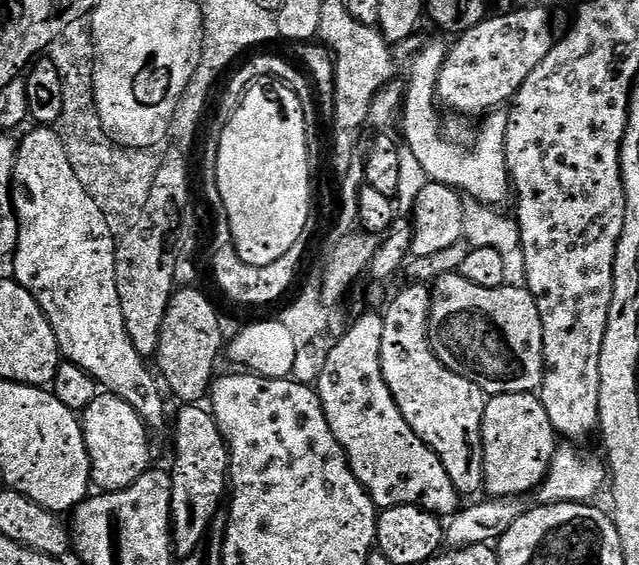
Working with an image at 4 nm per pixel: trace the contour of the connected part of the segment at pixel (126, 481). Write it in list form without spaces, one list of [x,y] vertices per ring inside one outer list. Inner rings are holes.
[[[98,393],[81,412],[82,437],[90,458],[90,482],[99,492],[119,491],[135,483],[151,464],[146,431],[137,411],[109,393]]]

